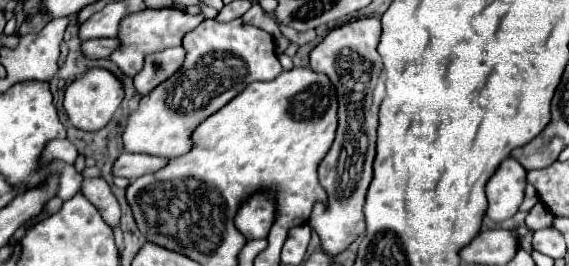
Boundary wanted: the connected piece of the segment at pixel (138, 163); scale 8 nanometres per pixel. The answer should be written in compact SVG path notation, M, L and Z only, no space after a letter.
M124 152L116 164L114 164L114 176L126 176L126 178L140 178L150 172L158 172L162 166L166 166L166 158L150 156L150 154L130 154Z

